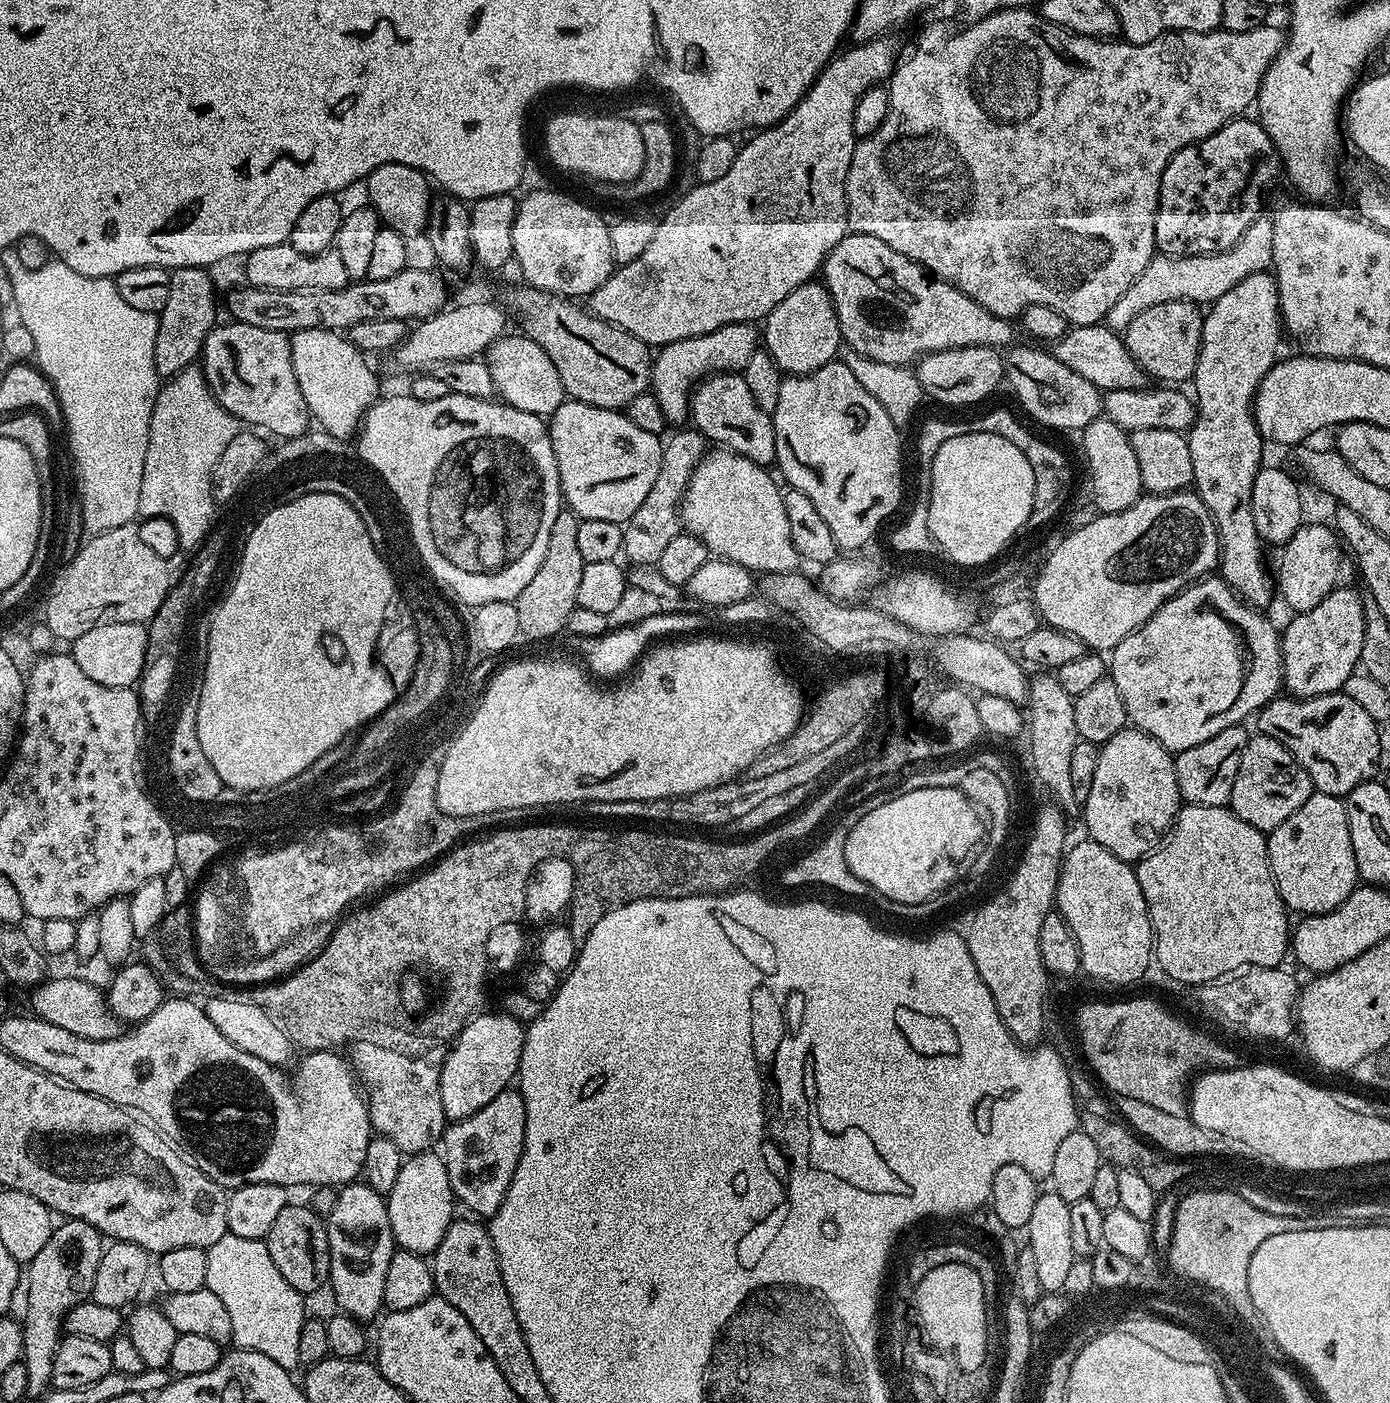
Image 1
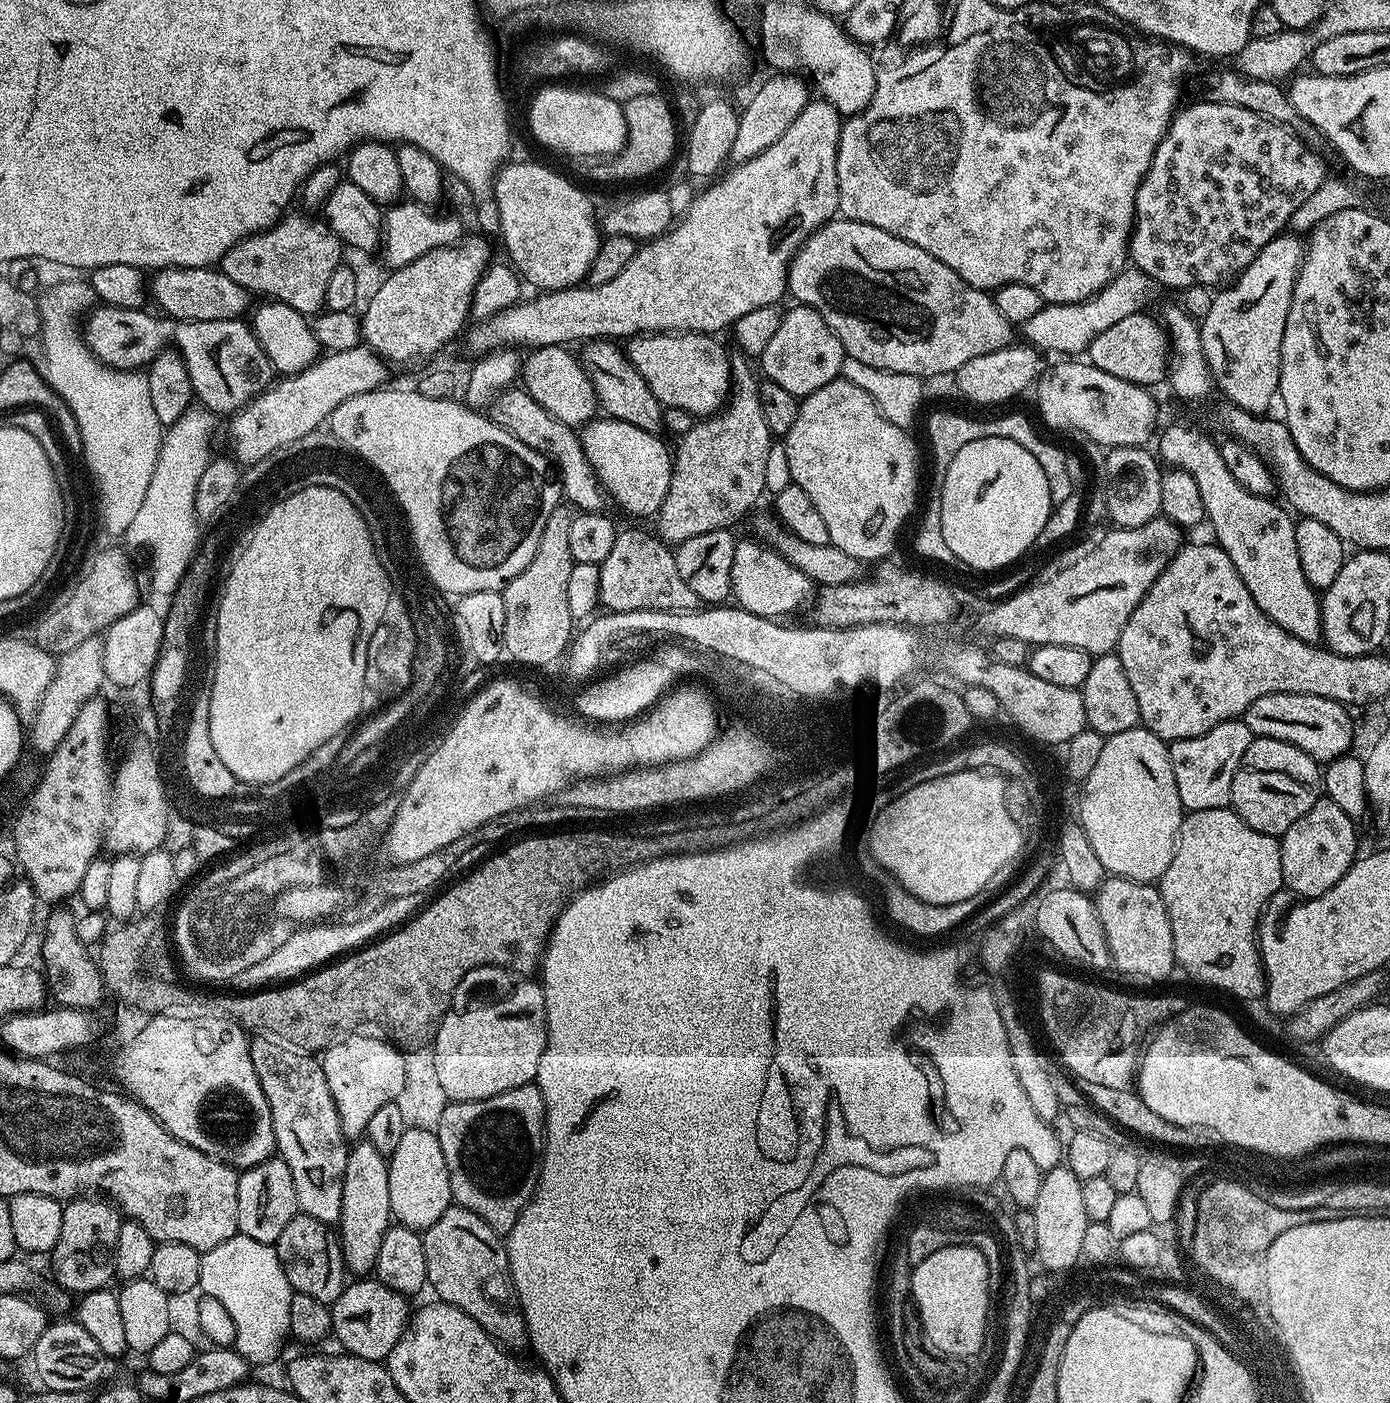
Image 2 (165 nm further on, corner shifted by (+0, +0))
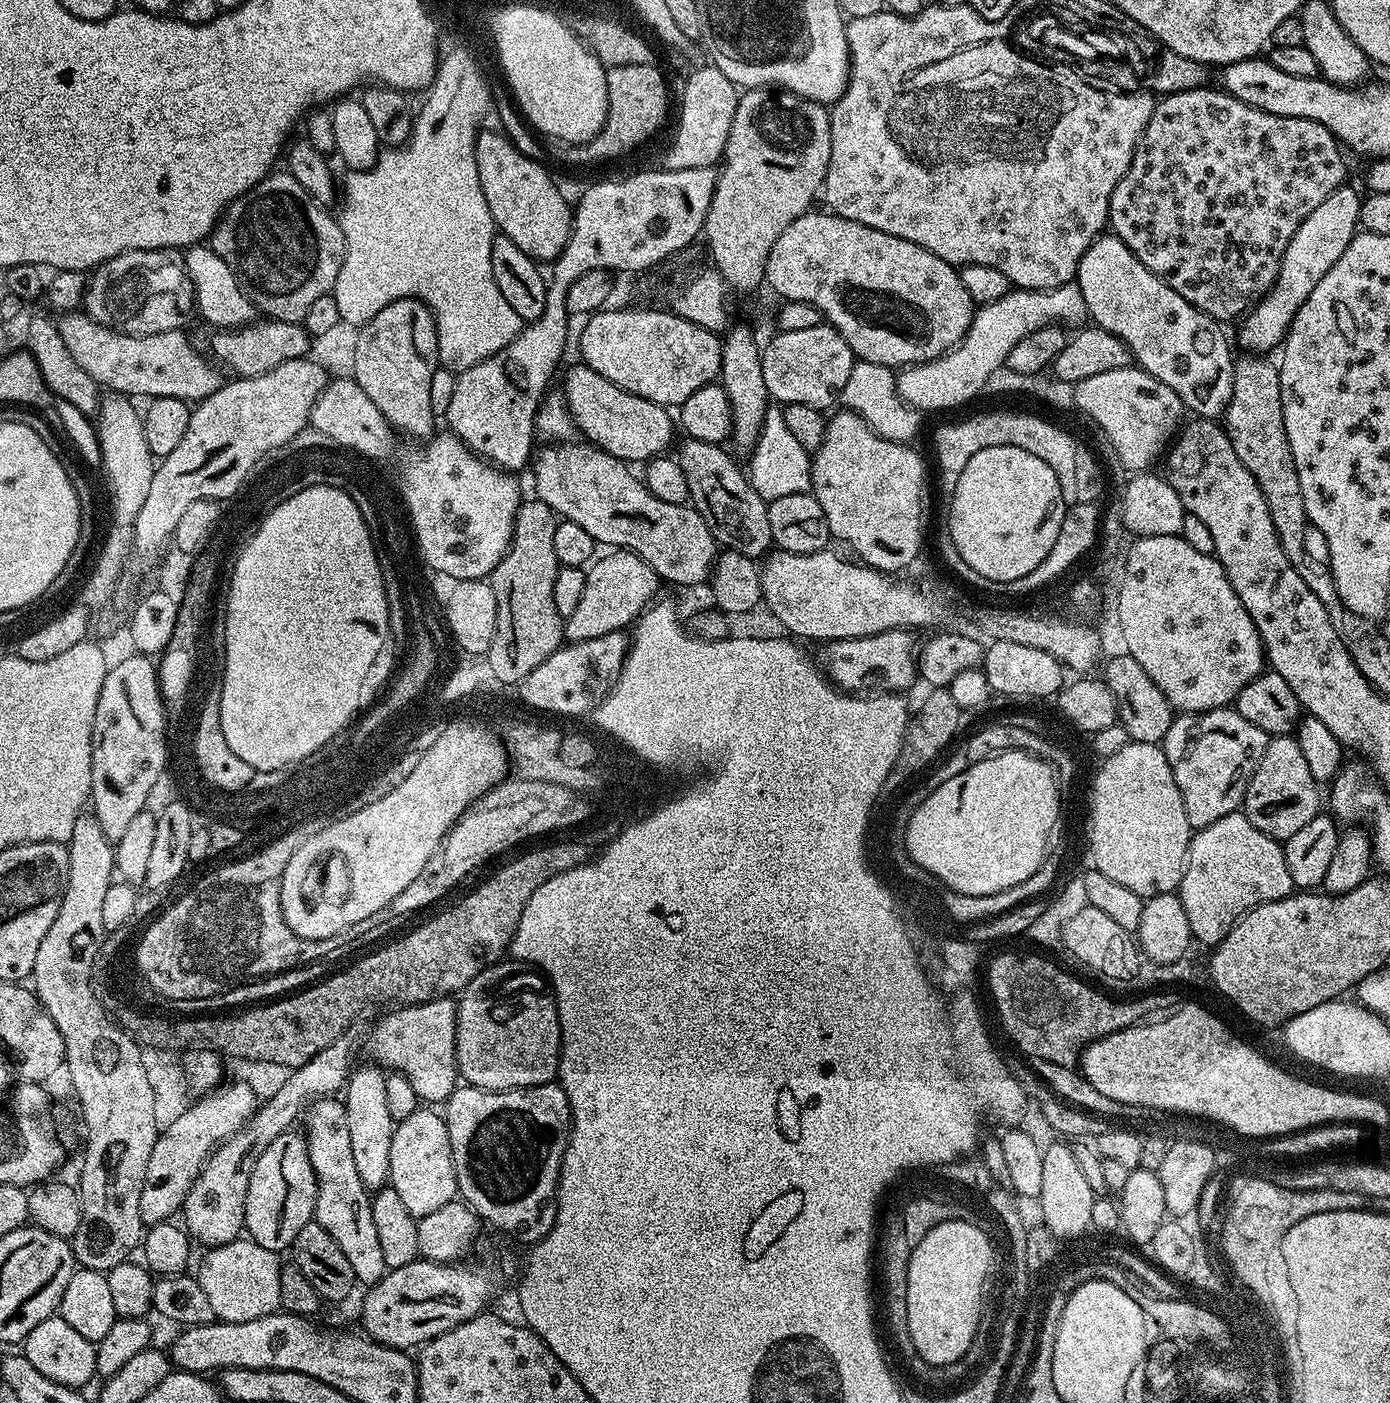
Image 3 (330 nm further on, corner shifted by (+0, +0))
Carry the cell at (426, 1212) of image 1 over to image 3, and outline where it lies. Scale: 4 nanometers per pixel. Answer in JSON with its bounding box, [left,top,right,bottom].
[390,1106,457,1218]

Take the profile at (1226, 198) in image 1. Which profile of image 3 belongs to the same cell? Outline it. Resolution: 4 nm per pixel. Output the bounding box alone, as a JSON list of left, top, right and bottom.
[1108,87,1348,322]

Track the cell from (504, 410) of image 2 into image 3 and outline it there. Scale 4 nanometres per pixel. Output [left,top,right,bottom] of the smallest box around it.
[530,442,718,584]

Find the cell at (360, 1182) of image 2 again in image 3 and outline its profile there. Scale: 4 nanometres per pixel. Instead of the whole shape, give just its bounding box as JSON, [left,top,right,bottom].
[342,1067,394,1190]

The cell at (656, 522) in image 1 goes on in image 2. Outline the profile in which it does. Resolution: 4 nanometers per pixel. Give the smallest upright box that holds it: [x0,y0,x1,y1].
[654,354,774,546]

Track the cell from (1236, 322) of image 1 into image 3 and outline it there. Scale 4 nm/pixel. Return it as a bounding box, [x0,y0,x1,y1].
[1239,186,1361,354]

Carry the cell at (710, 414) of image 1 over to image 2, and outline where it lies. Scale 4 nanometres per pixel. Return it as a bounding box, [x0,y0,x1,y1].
[626,332,732,418]

